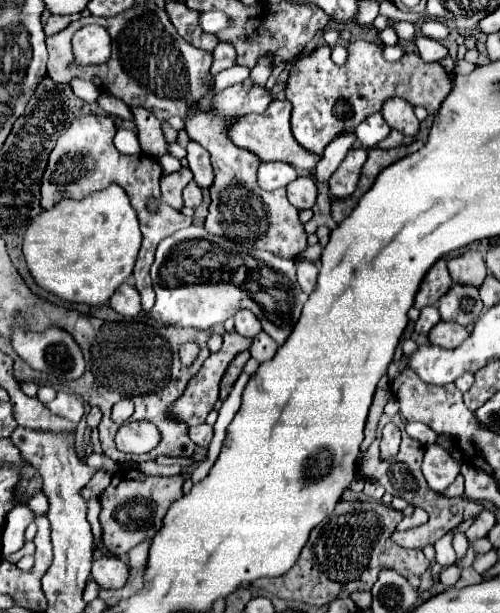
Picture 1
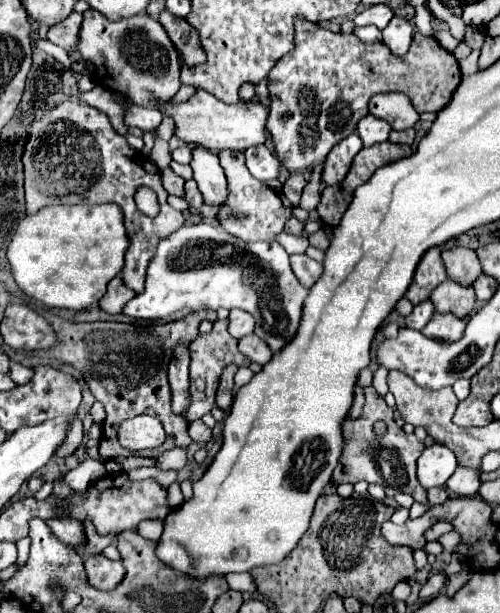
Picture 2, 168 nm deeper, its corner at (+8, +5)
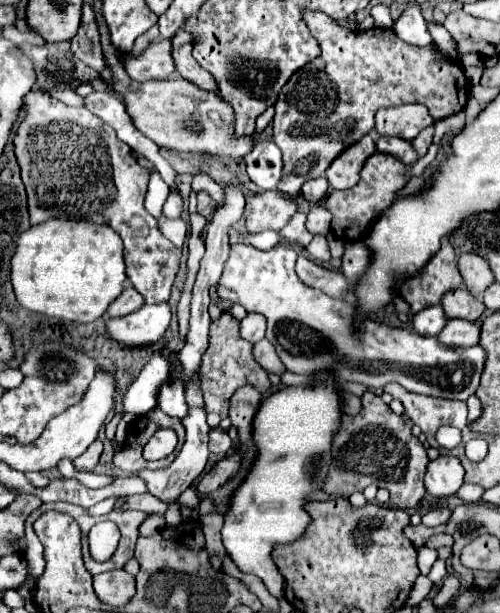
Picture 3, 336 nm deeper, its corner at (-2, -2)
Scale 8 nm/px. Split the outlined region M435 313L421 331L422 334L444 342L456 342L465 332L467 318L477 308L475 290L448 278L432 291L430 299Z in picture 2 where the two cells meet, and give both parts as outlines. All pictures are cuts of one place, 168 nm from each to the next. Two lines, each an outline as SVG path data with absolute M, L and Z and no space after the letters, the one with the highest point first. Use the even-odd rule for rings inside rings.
M448 278L432 291L430 299L439 314L454 314L457 318L467 320L477 308L475 290L470 286L462 286Z
M435 312L430 319L430 323L426 324L421 331L422 334L444 342L456 342L465 332L467 321L457 318L454 314L439 314Z

